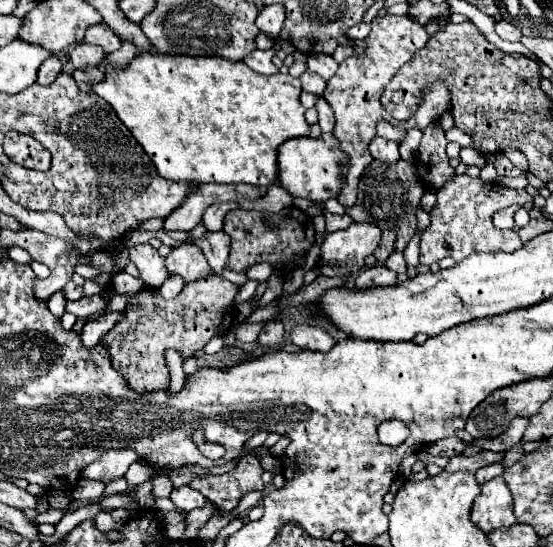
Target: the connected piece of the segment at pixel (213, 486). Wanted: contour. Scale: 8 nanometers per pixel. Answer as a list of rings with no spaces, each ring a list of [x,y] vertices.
[[[242,458],[238,468],[230,470],[222,476],[196,476],[190,480],[190,486],[202,496],[206,496],[218,514],[234,512],[238,508],[238,500],[250,490],[262,490],[262,464],[258,458]]]

